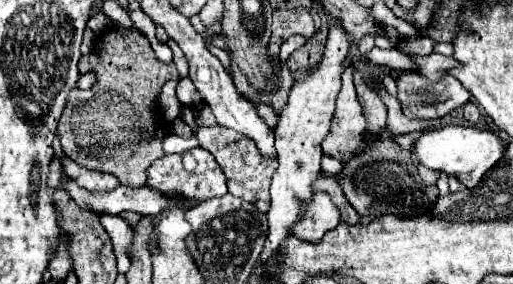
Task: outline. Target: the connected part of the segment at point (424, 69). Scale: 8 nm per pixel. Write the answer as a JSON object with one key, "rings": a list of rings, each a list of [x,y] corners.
{"rings":[[[432,53],[430,57],[414,57],[412,59],[418,63],[420,73],[426,75],[428,79],[442,79],[442,75],[446,75],[450,69],[454,67],[462,67],[462,63],[458,63],[454,57],[444,57],[440,53]]]}

